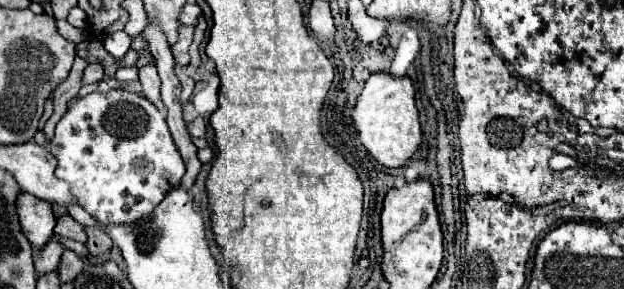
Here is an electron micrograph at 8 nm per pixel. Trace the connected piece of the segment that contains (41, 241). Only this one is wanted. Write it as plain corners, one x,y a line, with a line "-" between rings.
20,192
20,198
16,200
16,212
24,236
32,242
34,250
38,252
54,236
56,218
52,214
50,202
44,202
28,192

